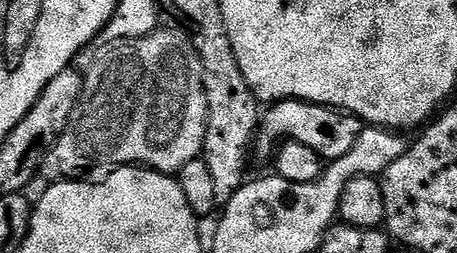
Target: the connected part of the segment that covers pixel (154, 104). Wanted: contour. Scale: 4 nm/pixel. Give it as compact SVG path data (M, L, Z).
M157 27L150 35L145 37L136 37L132 41L119 42L107 50L105 57L100 57L92 65L92 70L87 70L84 78L84 90L80 96L78 107L70 119L70 123L64 128L64 133L49 151L48 157L44 160L42 170L43 176L48 176L49 182L67 181L69 179L79 178L87 169L92 169L95 165L108 165L107 167L123 167L125 165L139 165L146 169L156 169L159 173L169 175L179 174L186 163L190 163L195 157L201 156L204 152L204 140L208 130L208 108L206 107L206 87L204 86L204 68L202 59L194 47L192 38L179 27L168 27L164 29Z

